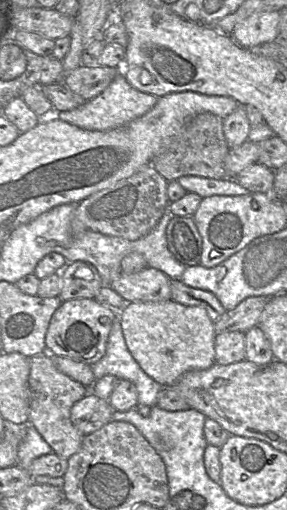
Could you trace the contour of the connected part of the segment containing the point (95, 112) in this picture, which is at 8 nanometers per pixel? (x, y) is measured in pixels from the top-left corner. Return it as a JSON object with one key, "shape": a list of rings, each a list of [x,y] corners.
{"shape":[[[123,70],[98,96],[83,105],[68,111],[55,112],[59,119],[73,124],[81,129],[92,131],[107,131],[124,126],[148,113],[157,103],[158,97],[141,92],[131,86],[126,80]]]}

